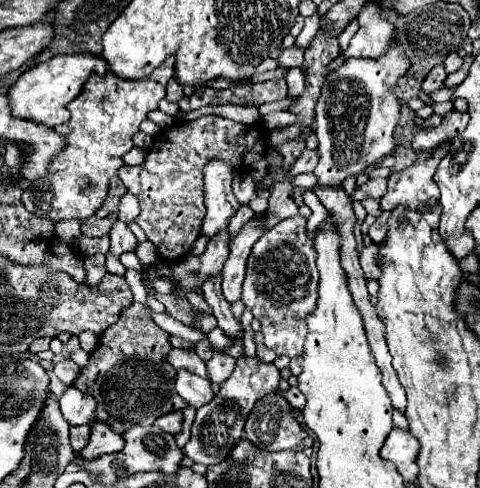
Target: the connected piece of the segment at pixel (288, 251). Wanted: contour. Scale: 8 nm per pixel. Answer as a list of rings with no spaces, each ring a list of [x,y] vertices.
[[[292,216],[268,228],[254,244],[248,258],[242,300],[262,324],[264,344],[276,354],[290,358],[302,356],[306,340],[306,318],[314,312],[318,300],[318,268],[314,240],[306,232],[306,218]]]

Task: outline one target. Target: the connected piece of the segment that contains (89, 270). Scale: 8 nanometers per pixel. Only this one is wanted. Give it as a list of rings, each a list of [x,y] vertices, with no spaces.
[[[94,254],[94,256],[86,258],[84,266],[86,266],[86,284],[90,284],[90,286],[96,286],[100,282],[100,278],[104,278],[104,274],[106,274],[104,254]]]

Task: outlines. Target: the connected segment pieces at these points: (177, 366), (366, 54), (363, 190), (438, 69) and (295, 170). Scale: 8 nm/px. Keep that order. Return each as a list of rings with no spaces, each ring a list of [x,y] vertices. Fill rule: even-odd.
[[[170,350],[166,360],[168,360],[170,366],[174,366],[174,370],[190,370],[192,374],[198,374],[198,376],[206,378],[206,364],[198,358],[196,352]]]
[[[370,2],[364,4],[358,16],[360,30],[354,34],[350,48],[346,50],[348,58],[372,58],[378,60],[388,54],[392,42],[392,24],[380,20],[378,8]]]
[[[374,178],[374,180],[368,180],[362,186],[356,184],[356,188],[354,188],[350,198],[362,202],[366,198],[382,198],[384,194],[386,194],[386,178]]]
[[[434,66],[434,68],[428,72],[428,76],[424,78],[424,82],[422,82],[422,92],[424,92],[424,94],[430,94],[430,92],[442,88],[444,80],[446,80],[446,70],[444,70],[444,66]]]
[[[304,150],[302,154],[300,154],[300,158],[292,164],[292,174],[290,176],[296,176],[296,174],[302,174],[302,172],[314,172],[314,168],[316,168],[316,164],[318,164],[318,150]]]

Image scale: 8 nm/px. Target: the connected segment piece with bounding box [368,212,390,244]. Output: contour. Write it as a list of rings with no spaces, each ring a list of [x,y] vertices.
[[[382,212],[378,218],[376,218],[376,222],[370,226],[370,230],[368,230],[368,236],[372,238],[372,242],[376,242],[376,244],[380,244],[382,240],[384,240],[384,236],[386,236],[386,220],[388,220],[388,212]]]

